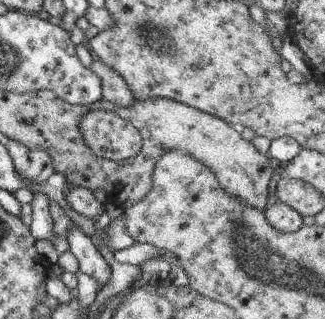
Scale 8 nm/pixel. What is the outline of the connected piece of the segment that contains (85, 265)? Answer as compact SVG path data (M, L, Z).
M72 222L68 228L69 252L77 259L78 271L103 286L110 277L109 266L78 226Z

